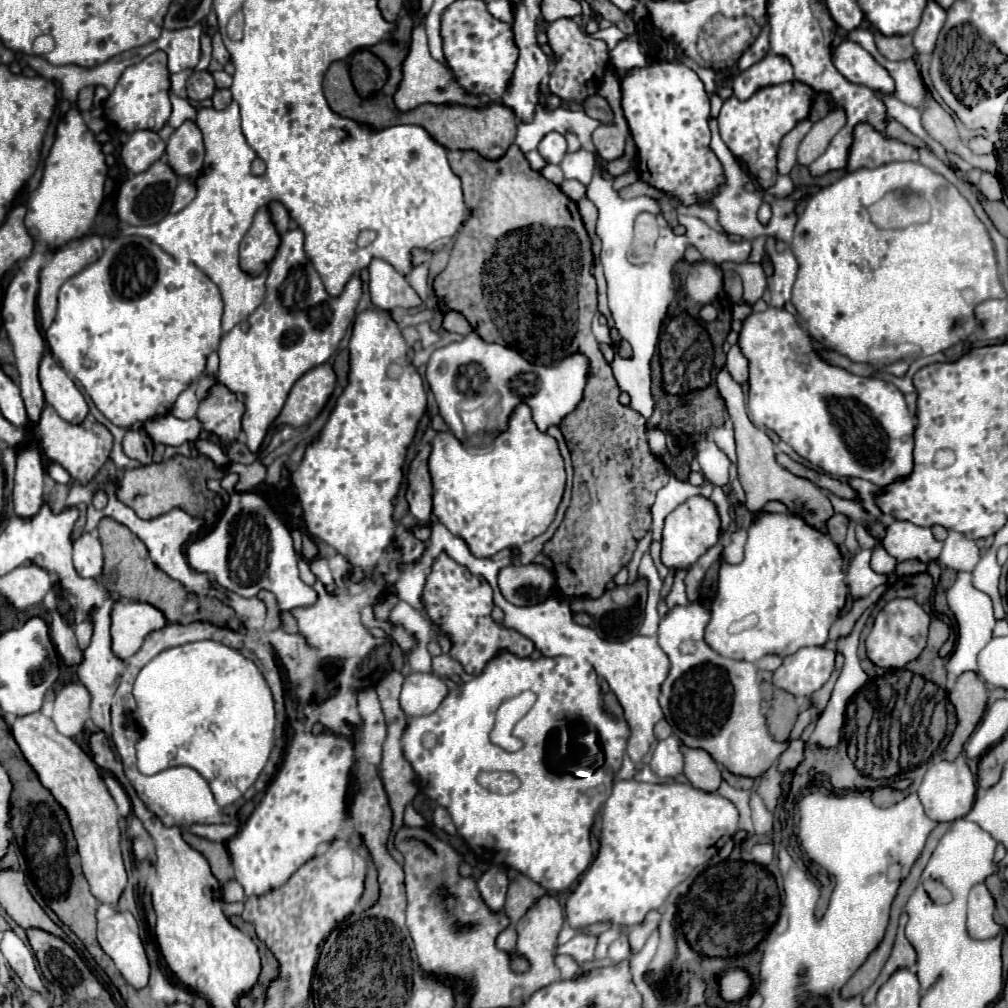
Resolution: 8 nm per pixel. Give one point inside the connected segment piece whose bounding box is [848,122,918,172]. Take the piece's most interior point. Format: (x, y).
(870, 148)

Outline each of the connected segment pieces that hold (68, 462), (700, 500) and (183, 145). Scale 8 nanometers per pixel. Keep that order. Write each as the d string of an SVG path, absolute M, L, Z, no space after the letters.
M44 406L42 410L42 418L38 424L38 436L40 436L40 446L44 450L44 456L52 462L62 464L70 472L70 476L82 484L86 484L88 480L96 476L96 472L104 466L112 450L112 434L104 424L100 422L92 426L70 424L62 420L52 406Z
M704 496L688 498L676 510L666 516L664 534L662 534L662 562L668 568L690 568L710 546L718 542L720 518L716 508Z
M184 122L174 130L166 146L166 162L178 176L196 180L204 164L204 142L194 122Z

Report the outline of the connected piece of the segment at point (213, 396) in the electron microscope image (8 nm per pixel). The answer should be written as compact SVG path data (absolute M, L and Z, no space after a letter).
M216 382L204 400L200 400L200 408L196 418L202 422L202 430L216 434L220 444L228 446L236 442L242 432L242 416L244 416L244 398L240 394L228 390L224 384Z

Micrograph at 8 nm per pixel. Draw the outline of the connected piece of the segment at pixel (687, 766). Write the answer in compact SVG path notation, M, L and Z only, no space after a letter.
M684 746L684 776L688 782L704 792L716 792L722 782L718 764L704 750Z

